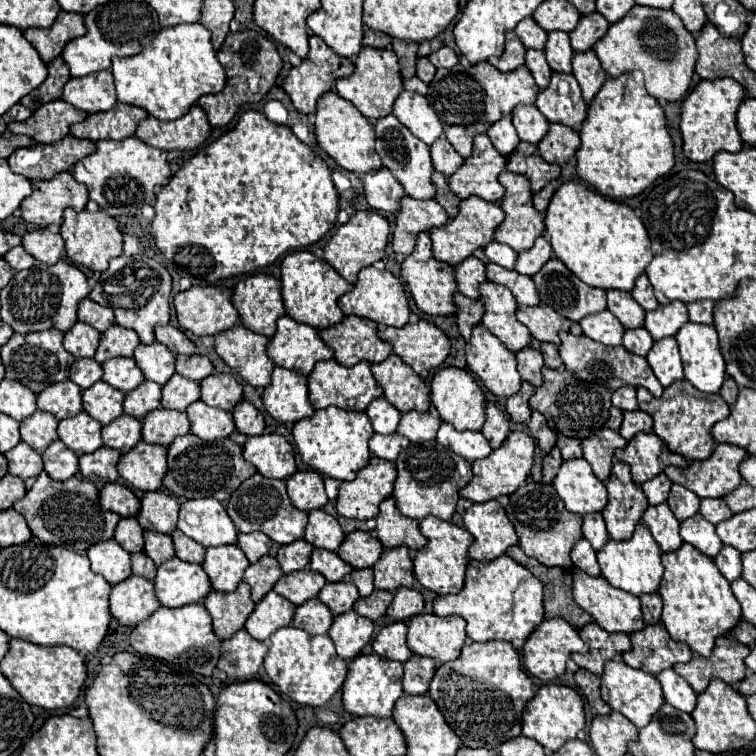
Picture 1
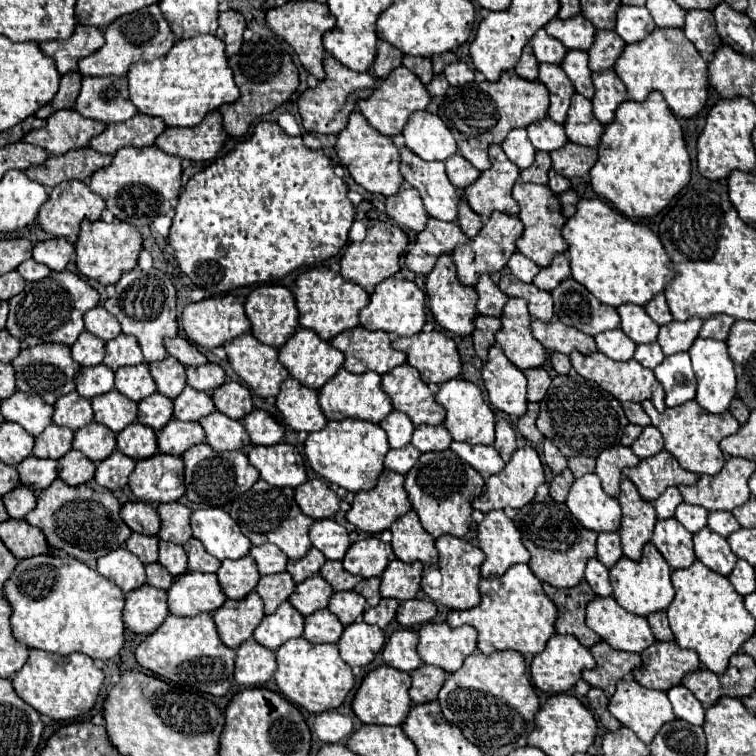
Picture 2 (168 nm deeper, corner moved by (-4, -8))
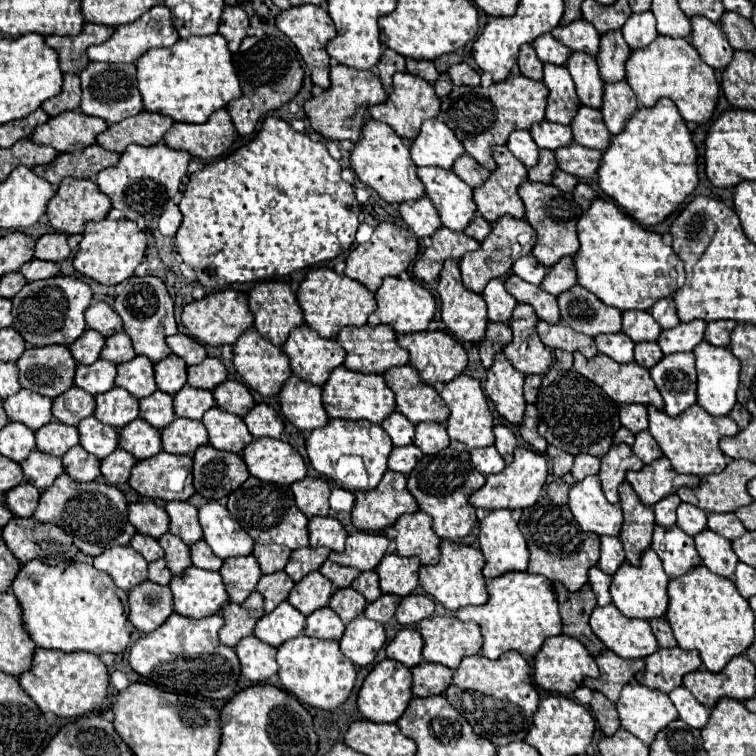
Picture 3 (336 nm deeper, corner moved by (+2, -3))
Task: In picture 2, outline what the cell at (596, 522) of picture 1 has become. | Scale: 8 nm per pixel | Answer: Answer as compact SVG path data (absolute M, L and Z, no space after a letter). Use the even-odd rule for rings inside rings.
M601 531L599 537L597 537L597 559L607 569L611 569L619 557L623 557L619 535L617 533L609 533L609 531Z

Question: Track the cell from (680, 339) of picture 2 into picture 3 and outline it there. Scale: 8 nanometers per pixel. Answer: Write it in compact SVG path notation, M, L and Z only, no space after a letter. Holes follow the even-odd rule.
M687 322L687 324L679 324L673 330L663 330L661 338L657 340L657 344L661 346L663 354L675 354L675 352L693 352L693 348L703 342L703 334L705 334L707 322Z

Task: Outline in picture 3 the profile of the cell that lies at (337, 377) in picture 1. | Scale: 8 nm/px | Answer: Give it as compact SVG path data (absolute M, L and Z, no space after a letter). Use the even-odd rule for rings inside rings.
M339 366L331 372L331 378L323 386L323 404L329 418L345 418L345 420L369 420L373 424L381 424L389 414L395 412L395 394L387 386L383 376L369 376L351 372L345 366Z

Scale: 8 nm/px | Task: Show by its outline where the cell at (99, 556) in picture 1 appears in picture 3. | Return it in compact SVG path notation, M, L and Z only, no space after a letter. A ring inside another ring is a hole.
M113 546L103 554L95 556L93 566L101 572L107 572L117 588L129 592L147 580L147 560L135 552L131 546Z

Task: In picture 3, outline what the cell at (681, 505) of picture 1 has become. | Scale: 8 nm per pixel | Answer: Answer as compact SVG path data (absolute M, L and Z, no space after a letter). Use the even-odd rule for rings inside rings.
M683 502L677 508L677 526L689 536L697 536L699 532L707 530L707 512Z

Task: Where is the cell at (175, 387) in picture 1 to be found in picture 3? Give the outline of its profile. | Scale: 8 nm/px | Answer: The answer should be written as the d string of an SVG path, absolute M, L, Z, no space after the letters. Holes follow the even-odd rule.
M185 384L173 396L173 404L175 404L175 414L177 416L201 420L207 410L215 408L215 398L213 398L213 394L209 390L191 388L189 384Z

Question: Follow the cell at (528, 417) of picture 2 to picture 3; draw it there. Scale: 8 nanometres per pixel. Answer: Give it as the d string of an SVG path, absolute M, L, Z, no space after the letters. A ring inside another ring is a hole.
M527 406L527 410L525 410L525 420L523 420L523 424L519 426L519 430L521 430L521 436L523 436L523 440L527 442L527 444L531 444L531 446L535 446L537 448L537 452L547 452L547 440L545 438L541 438L539 436L539 432L537 432L537 424L539 424L539 416L537 416L537 408L535 406Z

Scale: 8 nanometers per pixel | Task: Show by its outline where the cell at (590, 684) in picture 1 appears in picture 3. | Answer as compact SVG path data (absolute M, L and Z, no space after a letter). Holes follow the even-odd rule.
M595 692L593 694L591 712L593 712L599 728L605 732L605 736L613 736L619 730L619 714L617 714L617 708L601 692Z

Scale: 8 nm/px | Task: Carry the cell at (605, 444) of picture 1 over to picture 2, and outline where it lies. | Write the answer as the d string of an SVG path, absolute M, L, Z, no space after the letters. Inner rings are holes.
M615 445L605 449L599 457L597 457L597 467L595 473L601 479L603 491L611 497L619 495L619 481L621 481L621 471L625 467L635 467L639 463L639 457L623 445Z

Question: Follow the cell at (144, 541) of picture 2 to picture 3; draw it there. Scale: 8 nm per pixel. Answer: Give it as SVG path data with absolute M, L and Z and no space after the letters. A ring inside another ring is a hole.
M135 534L133 540L131 540L131 548L135 548L139 554L143 554L143 558L147 562L153 562L153 560L159 560L163 558L163 548L159 546L159 542L151 536L145 536L145 534Z

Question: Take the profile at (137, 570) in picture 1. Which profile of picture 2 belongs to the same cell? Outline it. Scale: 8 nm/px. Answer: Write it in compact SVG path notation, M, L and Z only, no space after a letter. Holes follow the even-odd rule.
M149 563L147 565L147 583L157 587L157 589L167 589L171 585L173 577L159 565L159 563Z

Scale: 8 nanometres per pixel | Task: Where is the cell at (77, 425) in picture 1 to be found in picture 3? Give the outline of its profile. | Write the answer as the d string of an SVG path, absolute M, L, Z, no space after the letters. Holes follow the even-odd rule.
M89 416L79 424L79 434L81 446L87 452L95 454L99 460L103 460L113 450L119 448L119 430L99 422L95 416Z

